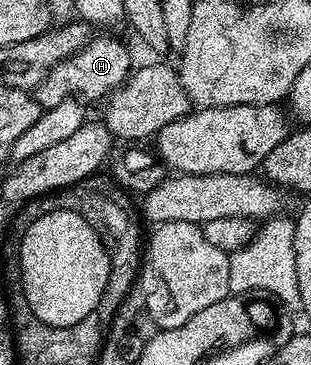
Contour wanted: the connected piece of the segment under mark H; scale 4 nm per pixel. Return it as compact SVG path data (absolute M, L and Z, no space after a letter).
M92 37L72 59L58 63L45 77L45 81L39 83L33 94L40 108L43 109L61 105L61 101L72 97L78 97L88 104L95 103L98 99L106 100L111 92L123 86L132 70L131 55L127 52L125 44L118 43L115 39Z

